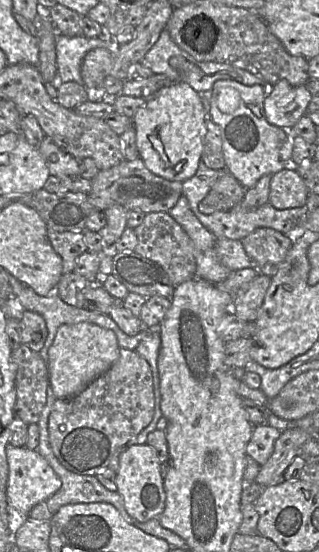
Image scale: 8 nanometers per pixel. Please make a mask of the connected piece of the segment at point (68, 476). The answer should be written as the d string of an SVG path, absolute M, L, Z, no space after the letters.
M49 386L47 391L47 401L38 422L40 428L40 441L37 450L48 461L62 481L61 488L46 500L49 510L52 512L52 514L55 514L62 506L67 504L106 502L115 506L126 522L135 525L136 519L131 517L126 511L123 498L117 490L108 490L94 475L78 474L68 470L55 456L49 441L48 421L50 412L56 399L57 397L55 396L52 388Z

